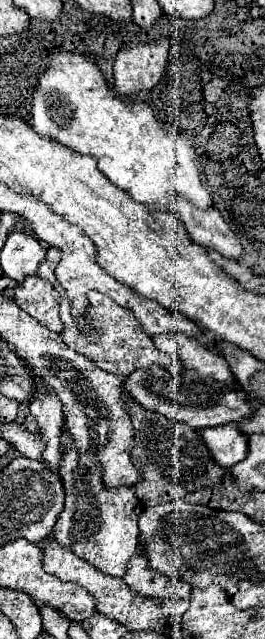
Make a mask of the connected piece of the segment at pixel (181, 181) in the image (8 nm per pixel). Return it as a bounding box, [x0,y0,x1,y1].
[29,52,213,212]

